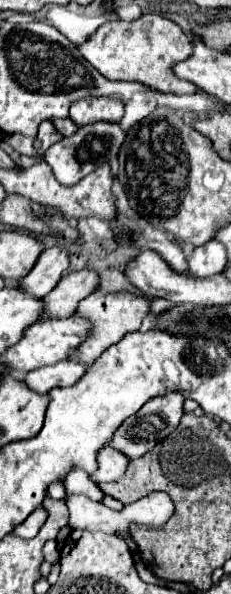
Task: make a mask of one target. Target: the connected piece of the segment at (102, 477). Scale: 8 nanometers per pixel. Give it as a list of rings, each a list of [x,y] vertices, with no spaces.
[[[103,447],[97,453],[97,471],[89,479],[95,483],[119,479],[125,473],[127,461],[129,459],[123,453],[117,453],[115,449],[109,449],[109,447]]]

